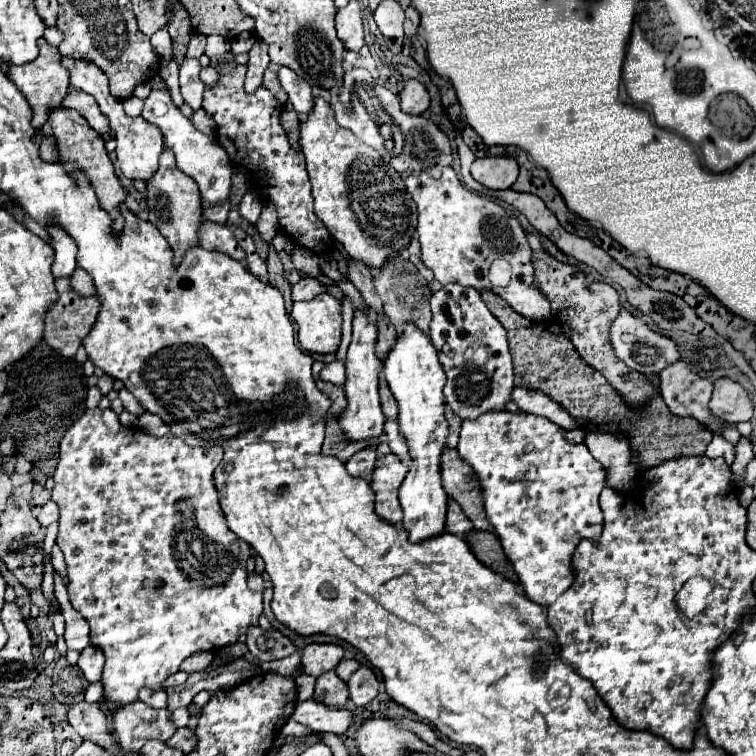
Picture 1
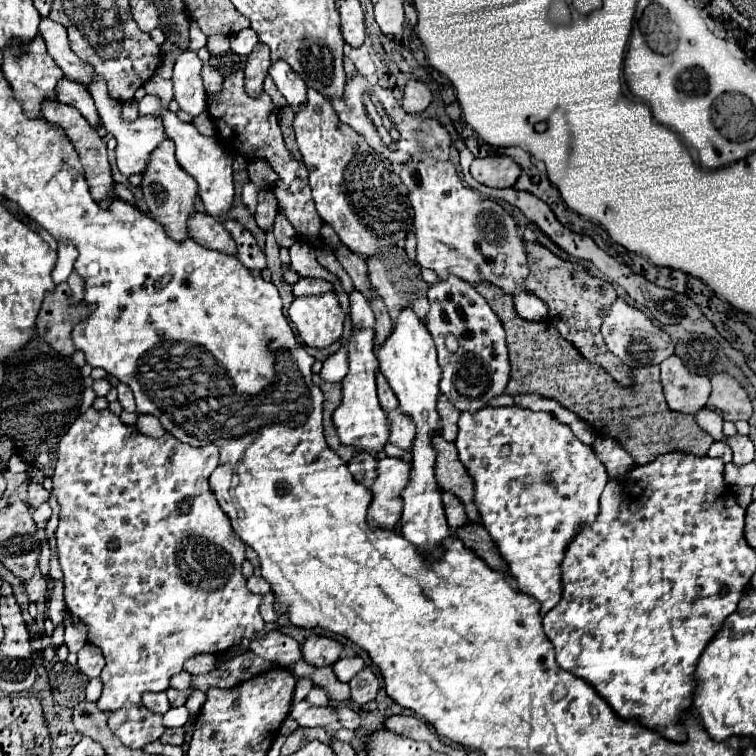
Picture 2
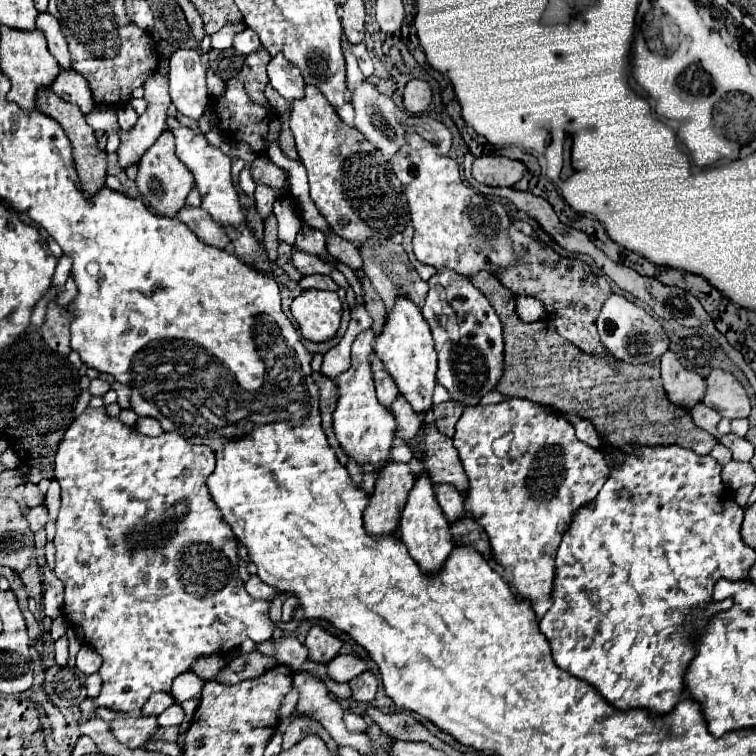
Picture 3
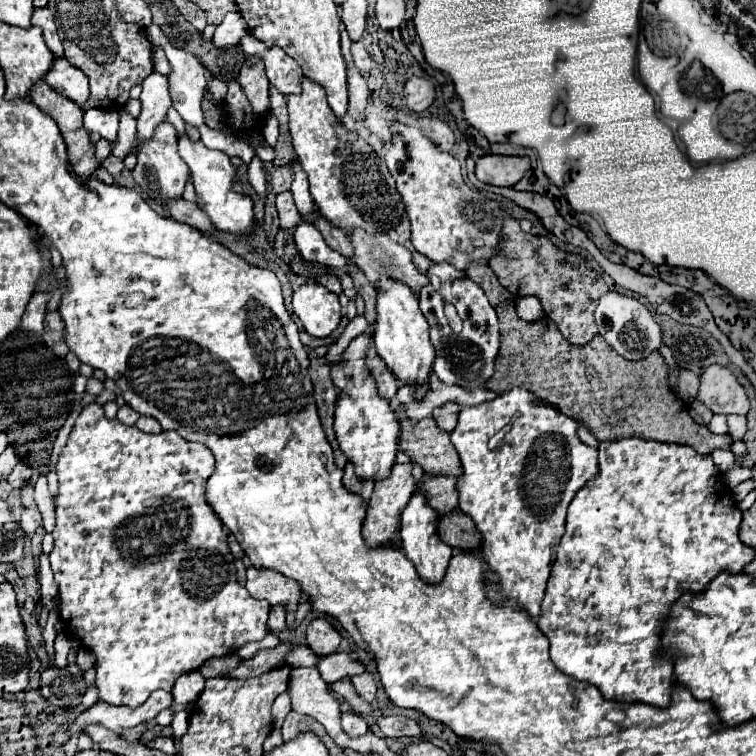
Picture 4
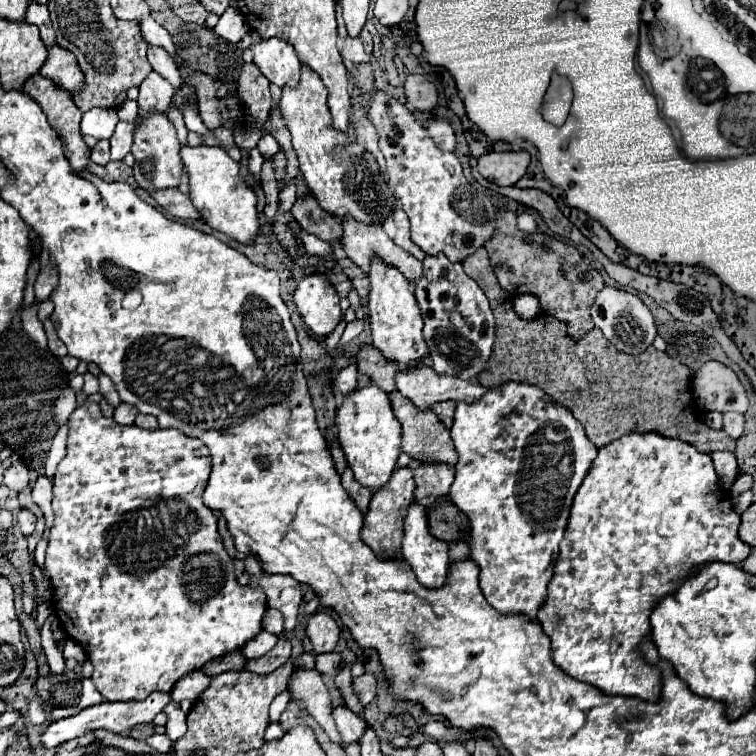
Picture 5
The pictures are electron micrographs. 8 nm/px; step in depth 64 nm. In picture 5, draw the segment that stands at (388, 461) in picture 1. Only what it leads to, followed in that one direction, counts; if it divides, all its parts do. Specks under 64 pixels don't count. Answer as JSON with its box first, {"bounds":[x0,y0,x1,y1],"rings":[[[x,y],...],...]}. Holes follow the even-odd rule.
{"bounds":[362,468,414,556],"rings":[[[396,468],[392,478],[382,486],[382,490],[376,490],[372,494],[364,528],[362,528],[362,542],[370,546],[380,556],[398,556],[400,554],[400,542],[402,542],[402,524],[404,514],[408,506],[414,500],[414,478],[410,468]]]}

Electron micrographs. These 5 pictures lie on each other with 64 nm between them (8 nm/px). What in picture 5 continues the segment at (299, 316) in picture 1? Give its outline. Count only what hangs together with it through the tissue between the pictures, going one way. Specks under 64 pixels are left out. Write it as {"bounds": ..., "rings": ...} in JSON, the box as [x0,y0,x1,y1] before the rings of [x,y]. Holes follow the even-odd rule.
{"bounds":[294,274,342,336],"rings":[[[314,274],[314,276],[306,276],[302,278],[302,282],[298,284],[296,292],[294,292],[294,304],[306,324],[306,328],[316,334],[316,336],[328,336],[338,322],[342,320],[342,312],[340,312],[340,304],[338,304],[340,296],[336,294],[334,286],[326,280],[326,276],[322,274]]]}

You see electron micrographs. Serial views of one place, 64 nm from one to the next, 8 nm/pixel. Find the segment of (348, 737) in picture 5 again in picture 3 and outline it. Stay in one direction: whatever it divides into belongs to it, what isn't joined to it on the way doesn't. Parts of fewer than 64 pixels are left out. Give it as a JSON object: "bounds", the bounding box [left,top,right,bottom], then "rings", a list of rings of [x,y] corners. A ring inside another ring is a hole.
{"bounds":[344,710,366,732],"rings":[[[346,710],[344,712],[344,724],[350,732],[364,732],[366,730],[366,722],[362,720],[360,714],[352,712],[352,710]]]}

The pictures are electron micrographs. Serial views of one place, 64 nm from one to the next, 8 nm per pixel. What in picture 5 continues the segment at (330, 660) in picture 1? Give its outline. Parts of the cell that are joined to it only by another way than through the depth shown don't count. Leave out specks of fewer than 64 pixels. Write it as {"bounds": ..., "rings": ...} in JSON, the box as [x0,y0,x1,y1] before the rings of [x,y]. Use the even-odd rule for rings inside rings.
{"bounds":[306,612,340,654],"rings":[[[318,612],[318,614],[310,616],[306,634],[312,642],[314,652],[322,654],[322,652],[332,652],[336,648],[336,642],[340,638],[340,628],[328,614]]]}

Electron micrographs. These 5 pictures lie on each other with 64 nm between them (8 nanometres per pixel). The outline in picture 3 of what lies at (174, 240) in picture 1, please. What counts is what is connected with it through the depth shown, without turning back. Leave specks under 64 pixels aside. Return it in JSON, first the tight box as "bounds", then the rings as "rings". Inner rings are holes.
{"bounds":[136,132,194,218],"rings":[[[162,132],[162,138],[158,138],[158,142],[154,142],[154,146],[142,156],[142,162],[138,166],[136,186],[160,216],[176,218],[176,214],[186,204],[186,198],[194,186],[194,178],[192,174],[188,174],[186,166],[176,158],[174,136],[170,132]]]}

